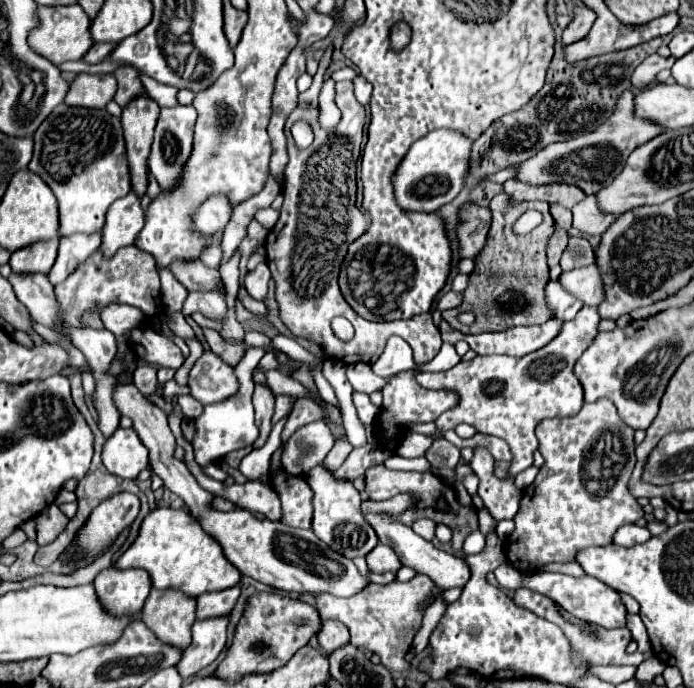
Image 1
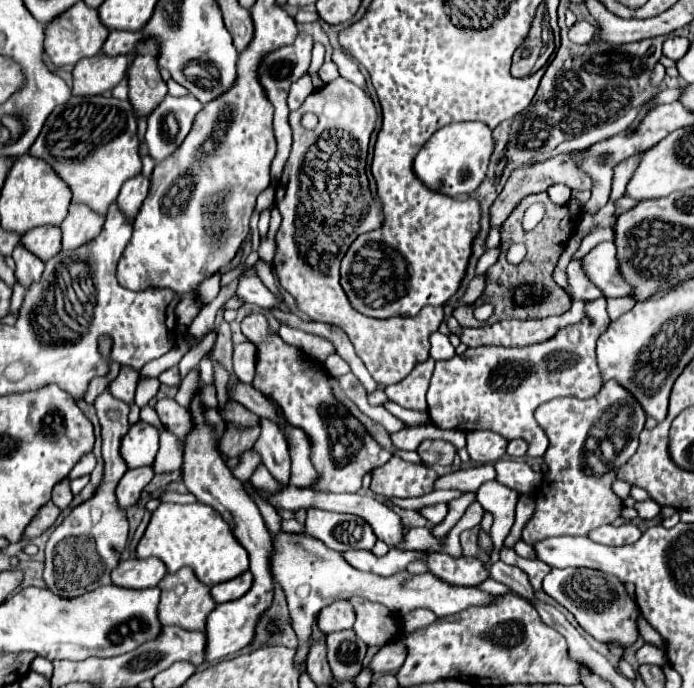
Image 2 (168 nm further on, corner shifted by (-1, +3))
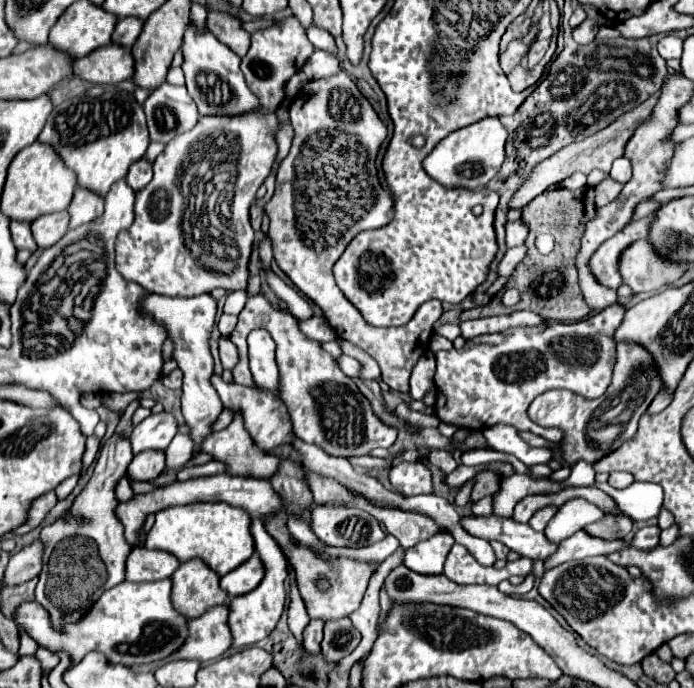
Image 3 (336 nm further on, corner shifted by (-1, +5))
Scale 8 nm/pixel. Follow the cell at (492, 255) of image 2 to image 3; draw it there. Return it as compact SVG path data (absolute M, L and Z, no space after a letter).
M520 220L506 224L506 246L508 248L514 248L514 246L524 244L526 234L528 234L528 230L526 230L524 222L520 222Z

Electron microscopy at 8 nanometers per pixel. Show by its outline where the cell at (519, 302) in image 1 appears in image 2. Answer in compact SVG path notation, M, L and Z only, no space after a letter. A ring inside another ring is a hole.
M540 192L540 194L532 194L532 196L526 196L518 208L510 214L510 218L502 224L502 254L500 254L500 260L488 270L488 284L486 284L486 290L484 294L470 306L460 306L454 310L454 318L460 322L460 326L470 326L470 328L478 328L478 326L484 326L484 324L496 324L504 318L520 318L520 320L526 320L526 318L546 318L546 316L554 316L554 314L562 314L562 312L568 312L570 310L570 304L572 304L572 298L568 296L566 290L562 290L554 278L552 278L552 272L558 264L558 256L562 254L562 248L566 248L568 240L570 240L570 234L572 234L572 216L566 212L564 206L558 206L554 204L546 192ZM534 202L542 202L546 206L546 216L544 220L530 232L526 234L522 230L522 216L524 216L524 210L534 204ZM516 242L522 242L526 246L526 258L520 262L520 266L514 266L506 260L506 252L512 244ZM478 304L494 304L494 314L486 320L486 322L478 322L474 318L474 308Z

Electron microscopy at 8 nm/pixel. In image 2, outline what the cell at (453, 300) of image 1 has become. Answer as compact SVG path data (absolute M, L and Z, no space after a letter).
M488 274L476 276L476 278L470 282L470 286L468 286L466 294L462 296L462 302L466 302L466 304L474 304L474 302L476 302L476 300L482 296L482 292L484 292L484 286L486 286L486 278L488 278Z

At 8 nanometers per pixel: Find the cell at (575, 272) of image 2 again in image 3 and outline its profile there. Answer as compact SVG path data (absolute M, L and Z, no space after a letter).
M650 218L638 220L628 224L624 230L620 230L618 234L614 234L612 238L608 238L606 242L602 242L598 246L598 250L594 250L594 254L588 260L588 268L592 272L592 276L606 288L616 290L622 280L618 274L618 254L636 240L646 238L646 224L650 222Z

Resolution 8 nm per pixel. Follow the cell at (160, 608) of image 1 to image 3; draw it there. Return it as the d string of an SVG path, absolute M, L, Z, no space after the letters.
M194 558L184 562L172 576L172 606L188 620L202 616L214 606L222 606L228 594L218 586L220 576Z

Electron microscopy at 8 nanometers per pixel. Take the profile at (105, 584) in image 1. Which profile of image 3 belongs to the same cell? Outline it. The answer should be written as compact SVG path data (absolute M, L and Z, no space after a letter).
M134 548L126 560L126 580L128 582L156 582L170 578L180 562L162 550Z

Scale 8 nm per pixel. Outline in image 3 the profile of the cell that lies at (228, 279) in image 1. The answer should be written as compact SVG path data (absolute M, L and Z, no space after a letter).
M223 313L218 321L218 329L223 337L229 337L234 330L238 317L232 314Z

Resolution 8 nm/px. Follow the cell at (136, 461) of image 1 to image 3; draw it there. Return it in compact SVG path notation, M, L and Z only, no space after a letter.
M168 412L150 414L146 420L134 426L130 434L134 454L144 450L164 450L176 436L176 418Z

